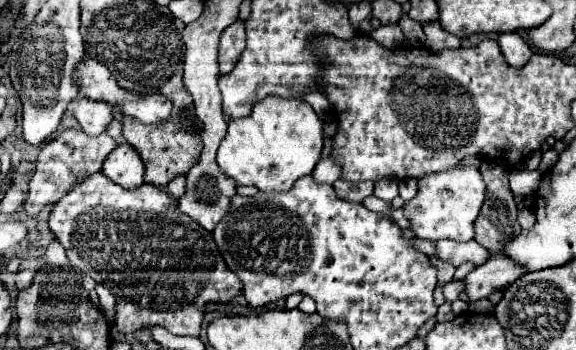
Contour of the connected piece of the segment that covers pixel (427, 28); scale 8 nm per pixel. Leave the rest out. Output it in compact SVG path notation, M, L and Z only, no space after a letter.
M431 23L431 25L423 25L423 31L427 35L425 41L425 49L439 53L445 49L459 49L461 47L461 39L443 31L443 27L439 23Z

